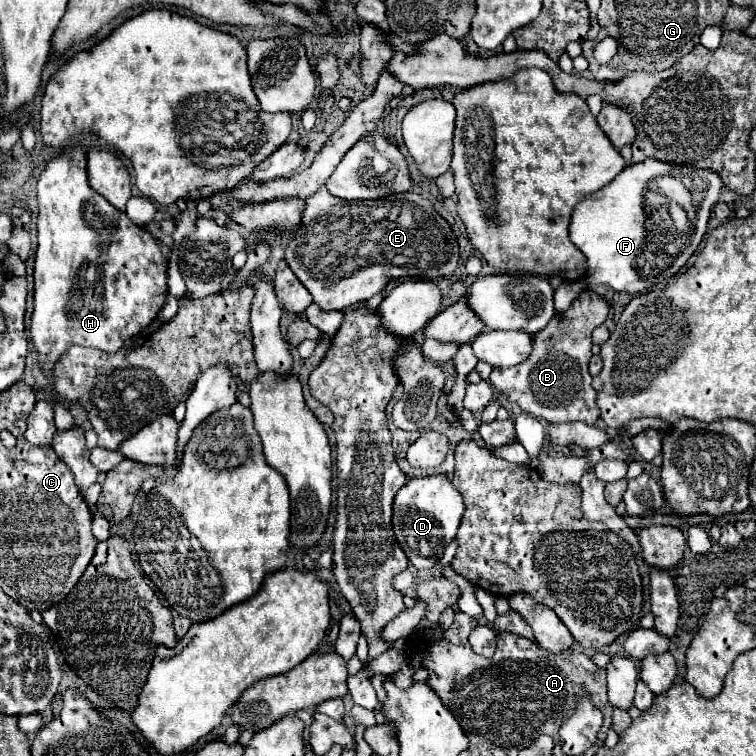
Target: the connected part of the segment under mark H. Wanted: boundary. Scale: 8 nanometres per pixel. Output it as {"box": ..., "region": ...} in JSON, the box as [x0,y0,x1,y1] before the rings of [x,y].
{"box":[30,145,168,379],"region":[[[82,145],[66,147],[60,157],[48,163],[38,181],[38,203],[38,249],[34,263],[34,313],[30,337],[46,377],[52,379],[52,369],[68,347],[82,345],[116,353],[126,339],[136,337],[158,317],[158,311],[168,297],[168,259],[146,229],[130,223],[126,213],[94,193],[86,179],[86,149]]]}

